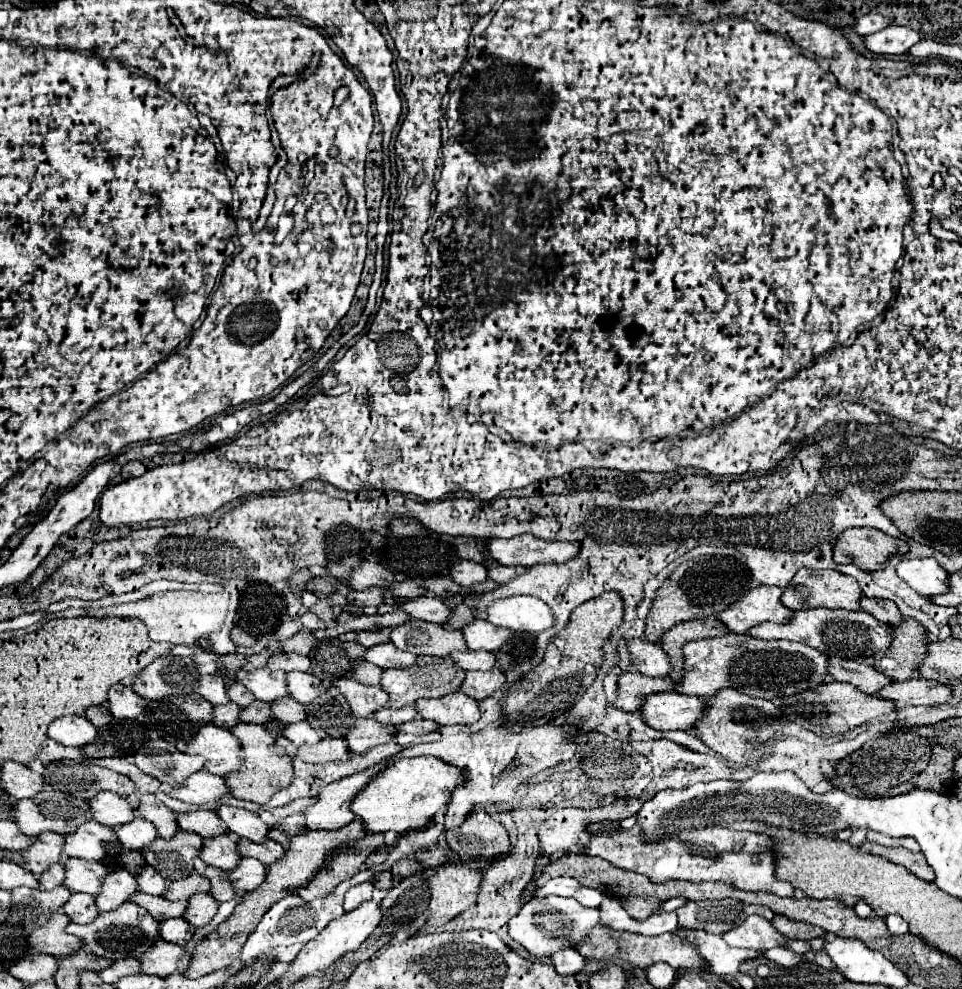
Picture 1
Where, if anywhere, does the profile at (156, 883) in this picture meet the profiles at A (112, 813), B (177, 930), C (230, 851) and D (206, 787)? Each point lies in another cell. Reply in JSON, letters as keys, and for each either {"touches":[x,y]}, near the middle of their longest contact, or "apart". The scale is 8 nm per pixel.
{"A":"apart","B":"apart","C":"apart","D":"apart"}

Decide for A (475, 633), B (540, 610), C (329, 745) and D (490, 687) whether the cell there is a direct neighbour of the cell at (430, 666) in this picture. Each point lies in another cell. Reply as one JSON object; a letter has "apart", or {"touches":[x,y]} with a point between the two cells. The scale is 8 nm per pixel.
{"A":"apart","B":"apart","C":"apart","D":{"touches":[462,680]}}

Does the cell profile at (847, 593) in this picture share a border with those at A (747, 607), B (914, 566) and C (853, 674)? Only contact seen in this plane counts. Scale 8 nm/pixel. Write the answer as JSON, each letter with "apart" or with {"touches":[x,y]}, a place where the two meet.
{"A":{"touches":[783,604]},"B":"apart","C":"apart"}

